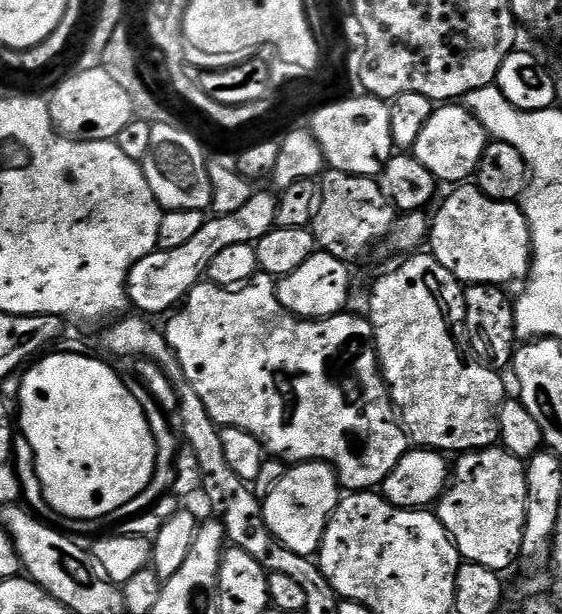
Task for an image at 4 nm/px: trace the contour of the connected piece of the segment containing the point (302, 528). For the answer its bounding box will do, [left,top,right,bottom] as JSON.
[264,460,343,557]

